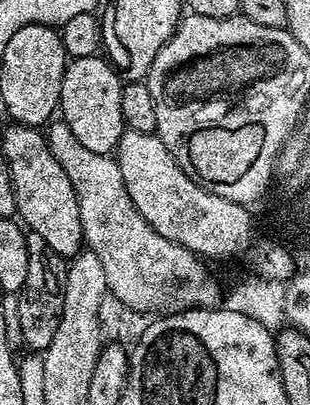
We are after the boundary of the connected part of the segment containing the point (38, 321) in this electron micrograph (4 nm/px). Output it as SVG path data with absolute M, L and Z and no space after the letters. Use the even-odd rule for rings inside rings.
M27 232L28 239L28 279L24 279L22 292L17 294L18 329L26 340L27 350L45 351L56 336L56 327L60 327L60 315L64 311L64 287L66 286L67 258L61 257L44 238Z

